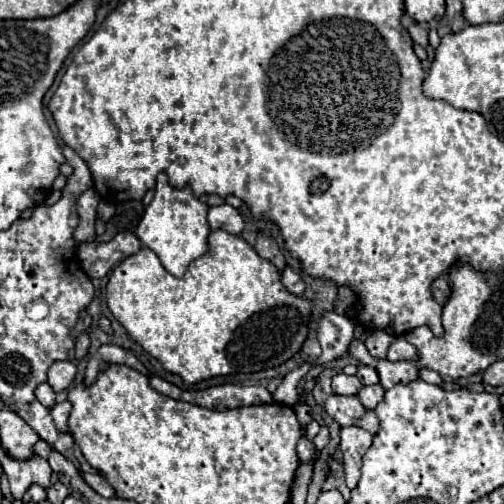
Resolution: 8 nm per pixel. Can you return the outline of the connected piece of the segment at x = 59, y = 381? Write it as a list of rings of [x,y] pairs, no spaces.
[[[69,360],[53,362],[49,366],[49,372],[47,372],[47,382],[55,392],[61,392],[61,390],[67,390],[71,386],[75,374],[77,374],[77,368],[73,362],[69,362]]]

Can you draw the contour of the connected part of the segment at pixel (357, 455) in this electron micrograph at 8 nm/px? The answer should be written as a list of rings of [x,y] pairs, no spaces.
[[[358,426],[341,428],[341,450],[343,450],[343,468],[345,468],[345,482],[353,490],[359,484],[361,476],[361,458],[369,450],[373,438],[366,430]]]

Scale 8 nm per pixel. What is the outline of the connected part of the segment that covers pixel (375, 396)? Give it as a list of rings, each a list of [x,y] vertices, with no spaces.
[[[375,384],[375,386],[363,386],[357,396],[365,408],[373,410],[383,400],[383,394],[385,394],[385,390],[381,388],[381,384]]]

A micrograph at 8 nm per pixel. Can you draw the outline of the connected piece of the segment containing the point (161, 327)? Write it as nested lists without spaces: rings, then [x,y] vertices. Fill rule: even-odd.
[[[213,230],[209,234],[209,250],[193,260],[181,278],[169,274],[149,248],[141,248],[137,254],[125,258],[109,276],[107,306],[137,344],[187,384],[223,374],[259,372],[283,364],[305,342],[311,314],[311,302],[289,294],[271,262],[259,258],[255,248],[243,238],[225,230]]]

